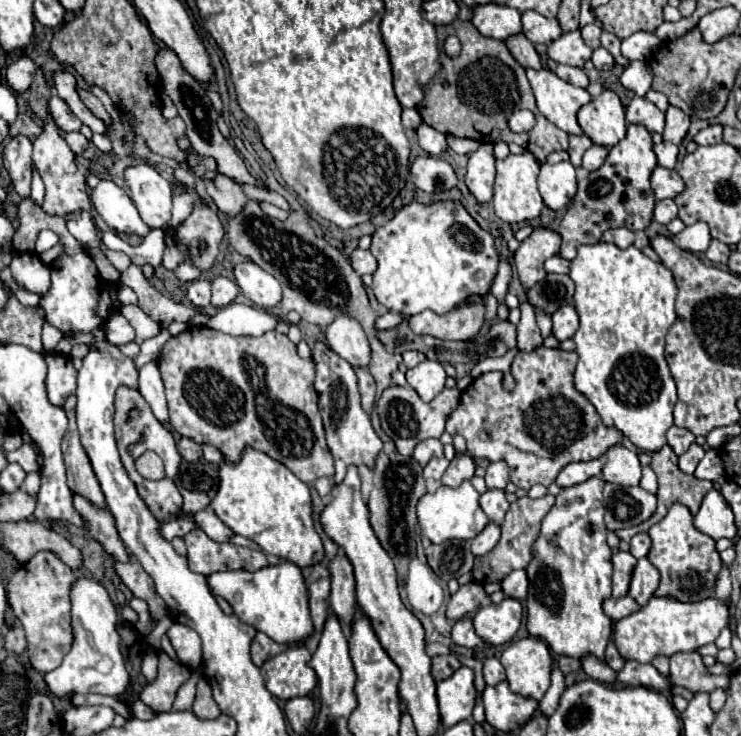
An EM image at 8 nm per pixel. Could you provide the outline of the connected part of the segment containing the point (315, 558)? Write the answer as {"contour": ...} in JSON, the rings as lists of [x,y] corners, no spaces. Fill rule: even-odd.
{"contour":[[[245,448],[237,464],[221,464],[219,478],[219,492],[211,508],[235,534],[253,540],[263,552],[285,558],[299,568],[315,566],[325,558],[323,542],[313,528],[309,486],[287,466],[263,452]]]}

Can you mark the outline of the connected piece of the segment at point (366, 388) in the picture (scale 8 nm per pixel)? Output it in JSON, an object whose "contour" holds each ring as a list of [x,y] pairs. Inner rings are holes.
{"contour":[[[355,368],[355,372],[359,378],[359,392],[363,398],[363,410],[367,414],[371,414],[371,410],[375,406],[375,380],[365,368]]]}

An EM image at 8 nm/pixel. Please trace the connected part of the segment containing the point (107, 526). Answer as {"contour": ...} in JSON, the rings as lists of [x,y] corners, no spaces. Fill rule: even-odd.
{"contour":[[[77,494],[73,498],[75,508],[79,508],[79,514],[83,516],[83,520],[87,520],[87,530],[89,534],[99,540],[103,544],[103,548],[119,562],[127,562],[127,550],[123,546],[123,542],[119,540],[117,528],[115,528],[115,518],[111,514],[109,508],[101,508],[97,504],[93,504],[91,500],[87,500],[85,496]]]}

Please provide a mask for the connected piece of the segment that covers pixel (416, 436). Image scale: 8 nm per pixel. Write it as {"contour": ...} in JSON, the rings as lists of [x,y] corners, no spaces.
{"contour":[[[389,386],[381,398],[379,398],[379,416],[381,416],[381,426],[385,430],[385,434],[395,442],[399,454],[403,456],[411,456],[413,448],[427,440],[427,438],[439,438],[445,432],[445,420],[449,416],[449,412],[455,408],[455,404],[459,402],[459,390],[457,388],[443,388],[441,394],[437,398],[433,398],[431,402],[423,402],[419,398],[419,394],[413,388],[401,388],[401,386]]]}

